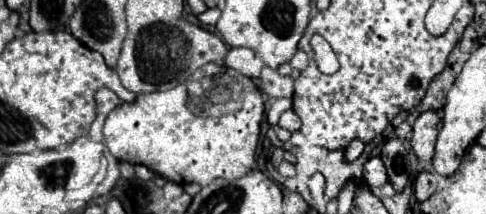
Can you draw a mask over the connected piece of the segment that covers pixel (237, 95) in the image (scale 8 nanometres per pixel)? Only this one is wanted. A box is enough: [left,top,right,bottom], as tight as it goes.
[104,64,264,184]

